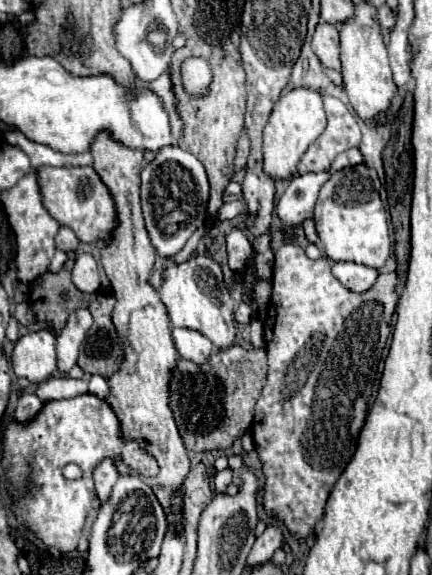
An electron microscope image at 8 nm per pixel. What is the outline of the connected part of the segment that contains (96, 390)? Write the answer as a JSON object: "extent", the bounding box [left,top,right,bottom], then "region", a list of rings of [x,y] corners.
{"extent":[90,375,108,399],"region":[[[92,375],[90,377],[90,393],[96,395],[96,397],[100,397],[100,399],[104,399],[108,395],[108,383],[106,383],[106,379],[100,377],[100,375]]]}

